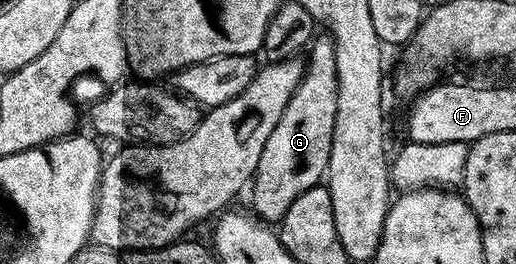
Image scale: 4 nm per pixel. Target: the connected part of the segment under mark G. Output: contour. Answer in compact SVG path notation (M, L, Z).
M316 36L305 57L301 83L281 119L277 119L277 127L273 127L273 135L269 135L265 142L265 151L261 151L261 163L257 163L249 194L250 208L259 220L268 223L282 221L297 195L324 180L333 147L333 123L337 123L338 90L335 43L330 36Z

